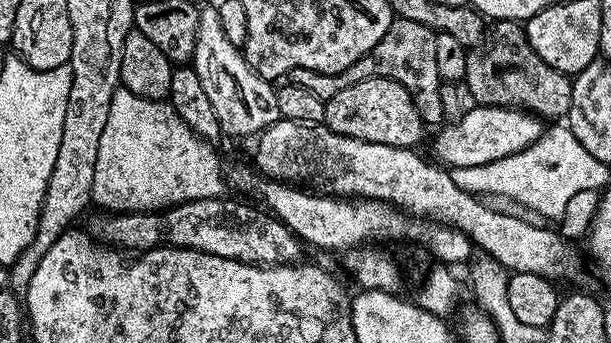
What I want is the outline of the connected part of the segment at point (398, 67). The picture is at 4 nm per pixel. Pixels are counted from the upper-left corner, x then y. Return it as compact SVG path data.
M397 17L391 23L387 35L375 43L373 51L360 57L354 65L347 67L342 73L320 73L310 69L294 69L291 74L292 84L307 87L307 91L315 91L315 95L328 99L335 91L343 91L343 87L351 87L351 83L359 83L372 77L386 77L403 87L411 95L421 120L426 126L440 126L445 121L443 115L443 99L439 99L439 91L443 80L439 75L438 62L435 59L435 41L437 33L433 26L425 25L415 19Z

